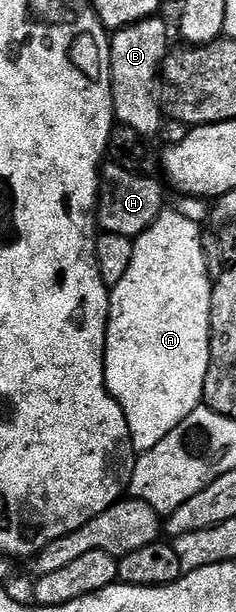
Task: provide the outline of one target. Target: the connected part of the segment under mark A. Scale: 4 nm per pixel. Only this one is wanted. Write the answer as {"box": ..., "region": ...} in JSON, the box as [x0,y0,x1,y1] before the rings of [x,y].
{"box":[105,208,213,452],"region":[[[176,208],[162,210],[151,226],[133,239],[131,265],[123,280],[111,287],[105,337],[105,386],[119,408],[123,408],[123,416],[127,416],[127,428],[137,452],[155,448],[171,428],[179,428],[202,405],[205,396],[207,368],[211,364],[209,321],[213,282],[203,258],[202,233],[199,223],[187,220]]]}

